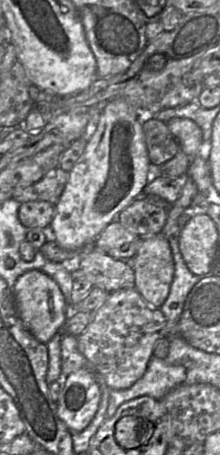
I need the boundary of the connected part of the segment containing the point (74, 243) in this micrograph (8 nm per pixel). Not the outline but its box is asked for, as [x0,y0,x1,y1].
[50,99,150,250]

